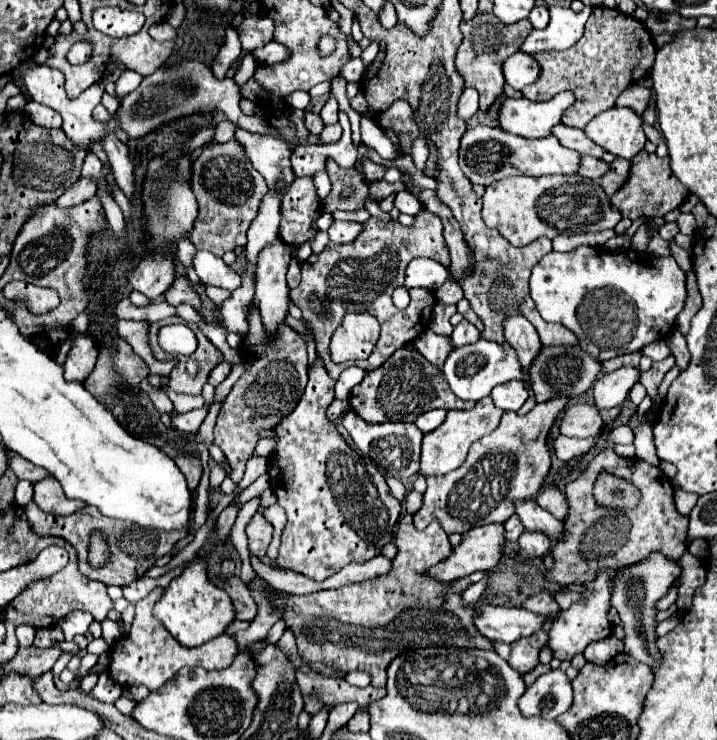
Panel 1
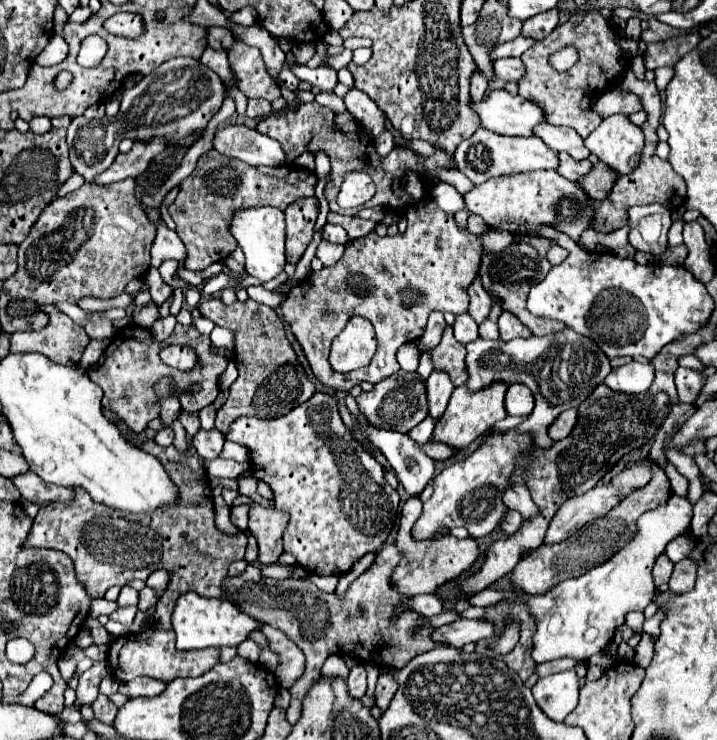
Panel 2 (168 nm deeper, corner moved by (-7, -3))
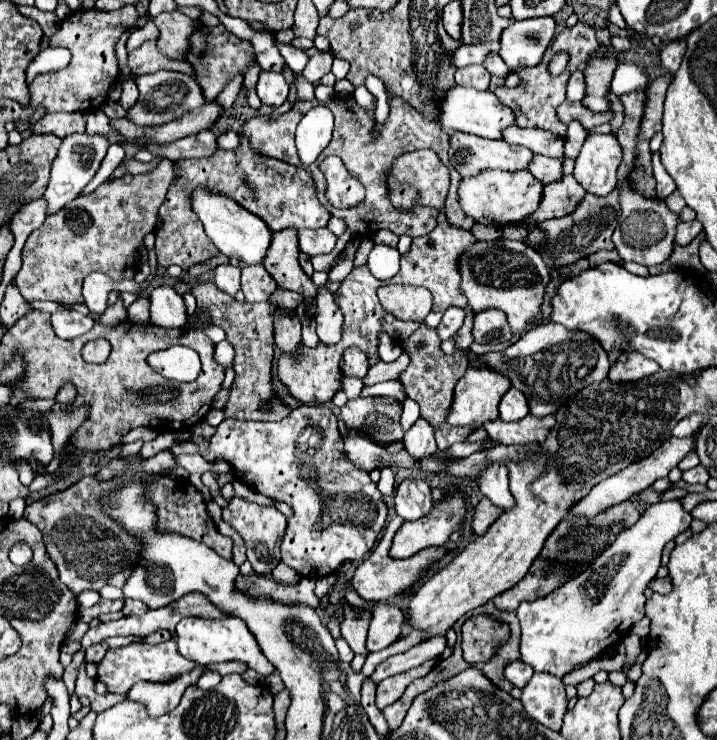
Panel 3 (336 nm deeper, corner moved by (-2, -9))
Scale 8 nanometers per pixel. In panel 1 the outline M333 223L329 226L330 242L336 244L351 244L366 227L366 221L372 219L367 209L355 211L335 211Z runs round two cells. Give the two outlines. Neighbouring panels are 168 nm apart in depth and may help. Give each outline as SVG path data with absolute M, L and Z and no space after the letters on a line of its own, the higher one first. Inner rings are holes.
M357 209L355 211L335 211L333 213L334 220L344 221L357 221L360 223L366 223L366 221L372 219L371 214L367 209Z
M333 220L328 230L330 242L336 244L351 244L353 241L356 241L365 227L366 223L357 221Z

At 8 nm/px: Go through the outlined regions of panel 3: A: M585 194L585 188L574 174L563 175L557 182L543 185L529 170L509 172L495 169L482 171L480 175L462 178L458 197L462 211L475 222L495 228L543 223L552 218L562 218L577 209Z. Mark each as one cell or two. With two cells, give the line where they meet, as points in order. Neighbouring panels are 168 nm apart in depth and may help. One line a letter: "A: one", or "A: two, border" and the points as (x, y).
A: two, border (544, 185), (543, 197), (540, 200), (539, 206), (519, 224)

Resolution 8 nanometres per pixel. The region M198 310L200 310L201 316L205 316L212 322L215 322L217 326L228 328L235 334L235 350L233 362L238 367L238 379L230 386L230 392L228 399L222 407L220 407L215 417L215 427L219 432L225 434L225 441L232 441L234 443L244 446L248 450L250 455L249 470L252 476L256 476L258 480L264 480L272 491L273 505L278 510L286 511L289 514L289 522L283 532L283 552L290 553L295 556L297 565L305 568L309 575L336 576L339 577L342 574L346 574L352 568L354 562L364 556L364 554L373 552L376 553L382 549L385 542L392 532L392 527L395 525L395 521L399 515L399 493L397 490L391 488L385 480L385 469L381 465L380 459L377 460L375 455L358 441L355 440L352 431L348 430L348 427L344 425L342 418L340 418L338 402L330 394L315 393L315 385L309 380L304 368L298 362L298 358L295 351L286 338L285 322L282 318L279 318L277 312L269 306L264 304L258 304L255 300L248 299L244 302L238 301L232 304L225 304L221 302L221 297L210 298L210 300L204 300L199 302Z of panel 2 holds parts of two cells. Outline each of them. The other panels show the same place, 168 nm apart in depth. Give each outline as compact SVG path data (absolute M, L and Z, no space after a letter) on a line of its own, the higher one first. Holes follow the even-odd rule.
M221 297L199 302L197 307L201 316L235 334L233 362L238 367L239 376L230 386L228 399L217 410L215 427L219 432L226 434L230 424L241 416L263 419L285 416L315 394L315 385L298 362L291 342L286 338L285 322L275 310L251 299L244 302L236 299L232 304L225 304L221 302Z
M315 393L304 404L294 408L294 410L290 410L289 414L285 414L285 416L279 418L263 419L241 416L241 418L234 420L230 424L230 429L225 434L225 441L240 444L248 450L248 454L250 455L250 474L256 476L258 480L264 480L272 488L274 492L274 507L289 514L289 522L285 532L283 532L283 552L295 556L297 565L305 568L309 572L309 575L320 575L323 577L333 575L339 577L342 574L346 574L352 568L354 562L362 558L364 554L370 552L376 553L385 545L399 515L399 493L397 490L392 489L385 480L385 469L382 467L380 459L377 460L373 453L367 451L363 445L356 441L352 431L348 430L348 427L344 425L342 418L340 418L338 402L332 395Z

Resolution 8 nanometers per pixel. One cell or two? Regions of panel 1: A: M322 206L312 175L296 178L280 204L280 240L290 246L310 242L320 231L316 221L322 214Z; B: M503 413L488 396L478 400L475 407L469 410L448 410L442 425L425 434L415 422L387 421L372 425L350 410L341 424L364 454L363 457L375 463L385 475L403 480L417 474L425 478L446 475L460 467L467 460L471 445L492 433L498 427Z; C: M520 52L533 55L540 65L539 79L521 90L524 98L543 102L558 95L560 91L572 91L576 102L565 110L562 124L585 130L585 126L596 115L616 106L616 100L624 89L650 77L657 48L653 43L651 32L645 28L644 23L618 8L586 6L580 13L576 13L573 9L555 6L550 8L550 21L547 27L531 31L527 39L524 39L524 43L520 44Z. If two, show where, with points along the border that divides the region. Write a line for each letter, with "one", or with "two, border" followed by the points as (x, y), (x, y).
A: one
B: two, border (424, 434), (421, 439), (419, 454), (419, 473)
C: two, border (592, 8), (580, 38), (572, 46), (564, 50), (539, 51), (533, 55)

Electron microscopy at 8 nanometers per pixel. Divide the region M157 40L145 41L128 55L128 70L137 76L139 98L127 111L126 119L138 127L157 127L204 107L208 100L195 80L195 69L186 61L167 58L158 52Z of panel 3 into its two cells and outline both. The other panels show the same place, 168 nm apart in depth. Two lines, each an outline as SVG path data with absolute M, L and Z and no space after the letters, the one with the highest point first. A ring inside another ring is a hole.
M157 40L145 41L128 55L128 70L137 76L160 70L177 71L189 76L196 76L193 66L186 61L167 58L158 52Z
M160 70L158 72L136 76L139 98L127 111L126 119L138 127L157 127L183 117L188 112L204 107L208 100L195 80L182 72Z

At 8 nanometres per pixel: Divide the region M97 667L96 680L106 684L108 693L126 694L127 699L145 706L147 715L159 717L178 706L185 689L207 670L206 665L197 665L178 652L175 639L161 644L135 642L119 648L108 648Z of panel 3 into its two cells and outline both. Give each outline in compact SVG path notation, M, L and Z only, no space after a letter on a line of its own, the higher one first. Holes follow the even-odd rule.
M175 639L155 645L141 641L119 648L108 648L105 657L96 666L96 680L106 684L108 693L126 694L136 682L171 682L182 674L191 672L195 666L198 665L194 660L179 654Z
M198 665L191 672L186 672L171 682L136 682L128 690L126 697L133 702L143 704L150 717L159 717L174 710L183 697L185 689L196 684L206 670L206 665Z

